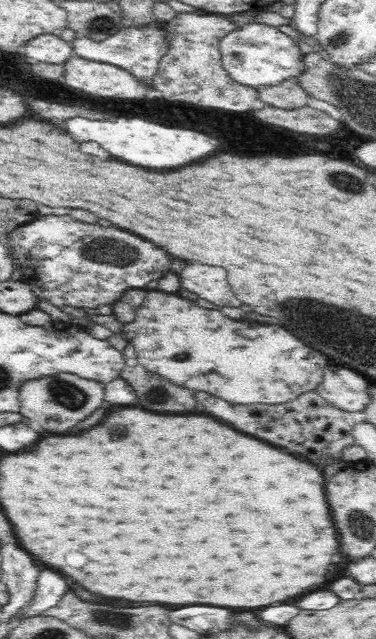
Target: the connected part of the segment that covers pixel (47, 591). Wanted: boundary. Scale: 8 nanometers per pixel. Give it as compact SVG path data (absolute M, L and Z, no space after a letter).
M40 572L37 584L31 606L22 610L24 619L38 616L55 607L68 590L66 580L62 580L62 576L58 576L56 572Z

